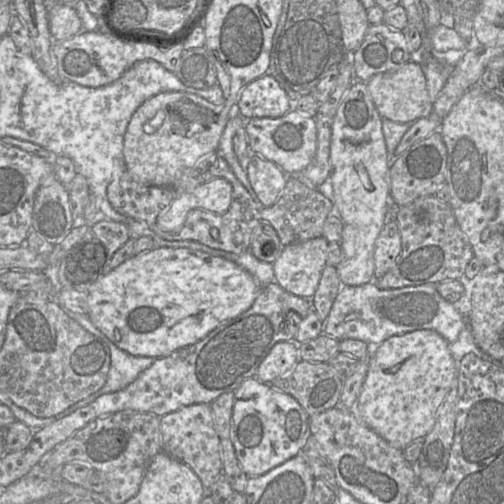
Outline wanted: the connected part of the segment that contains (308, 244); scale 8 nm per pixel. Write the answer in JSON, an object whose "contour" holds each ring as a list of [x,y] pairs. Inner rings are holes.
{"contour":[[[324,237],[309,239],[284,246],[281,255],[273,263],[275,281],[284,290],[296,296],[311,299],[326,266],[329,241]]]}

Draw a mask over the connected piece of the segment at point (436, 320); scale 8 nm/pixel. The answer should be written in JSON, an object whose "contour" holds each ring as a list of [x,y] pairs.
{"contour":[[[375,282],[358,286],[342,285],[324,321],[323,334],[339,341],[349,338],[362,340],[373,347],[394,335],[428,329],[438,332],[448,343],[452,343],[466,327],[466,319],[437,292],[435,285],[394,289],[381,289]]]}

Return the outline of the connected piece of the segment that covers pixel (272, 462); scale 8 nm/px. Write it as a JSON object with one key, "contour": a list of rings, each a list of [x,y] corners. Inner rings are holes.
{"contour":[[[256,377],[245,379],[234,396],[230,437],[239,465],[248,477],[260,476],[300,454],[311,435],[310,416],[292,396]]]}

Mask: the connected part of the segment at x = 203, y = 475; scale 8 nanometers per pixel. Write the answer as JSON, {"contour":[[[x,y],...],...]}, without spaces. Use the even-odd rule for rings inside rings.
{"contour":[[[191,404],[161,416],[160,430],[161,450],[187,464],[200,478],[204,488],[210,488],[223,468],[220,440],[214,427],[210,404]]]}

